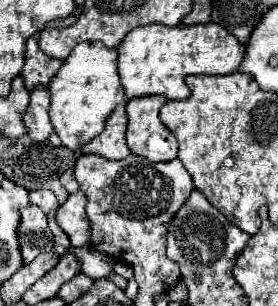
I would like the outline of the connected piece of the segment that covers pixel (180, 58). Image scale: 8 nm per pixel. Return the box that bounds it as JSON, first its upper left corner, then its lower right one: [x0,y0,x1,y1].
[117,22,245,100]

